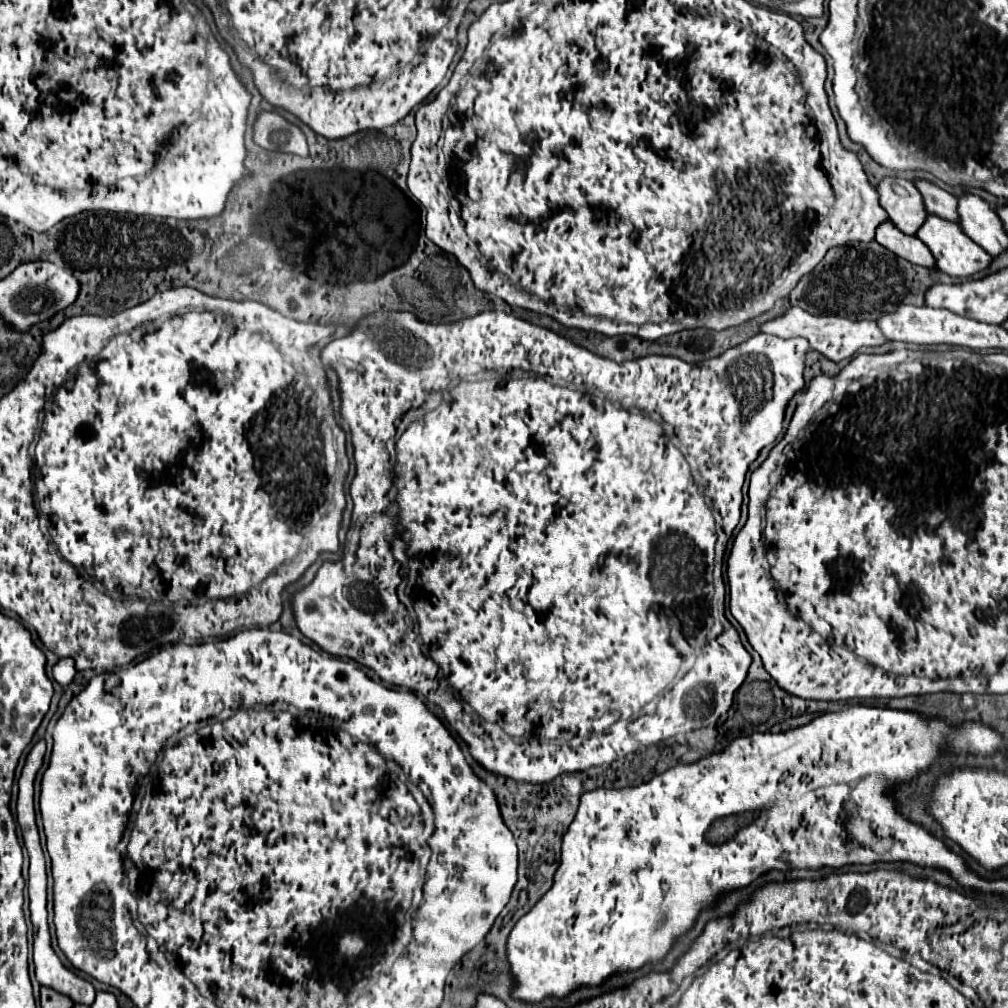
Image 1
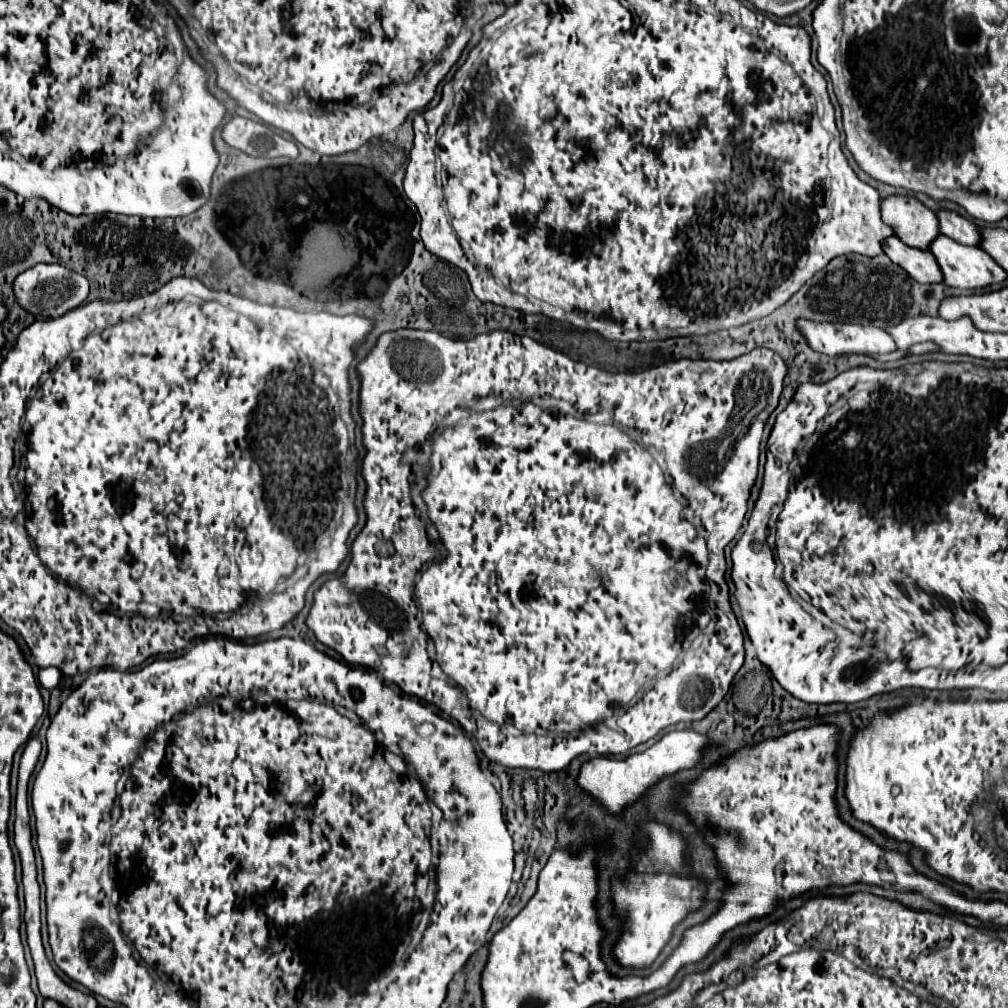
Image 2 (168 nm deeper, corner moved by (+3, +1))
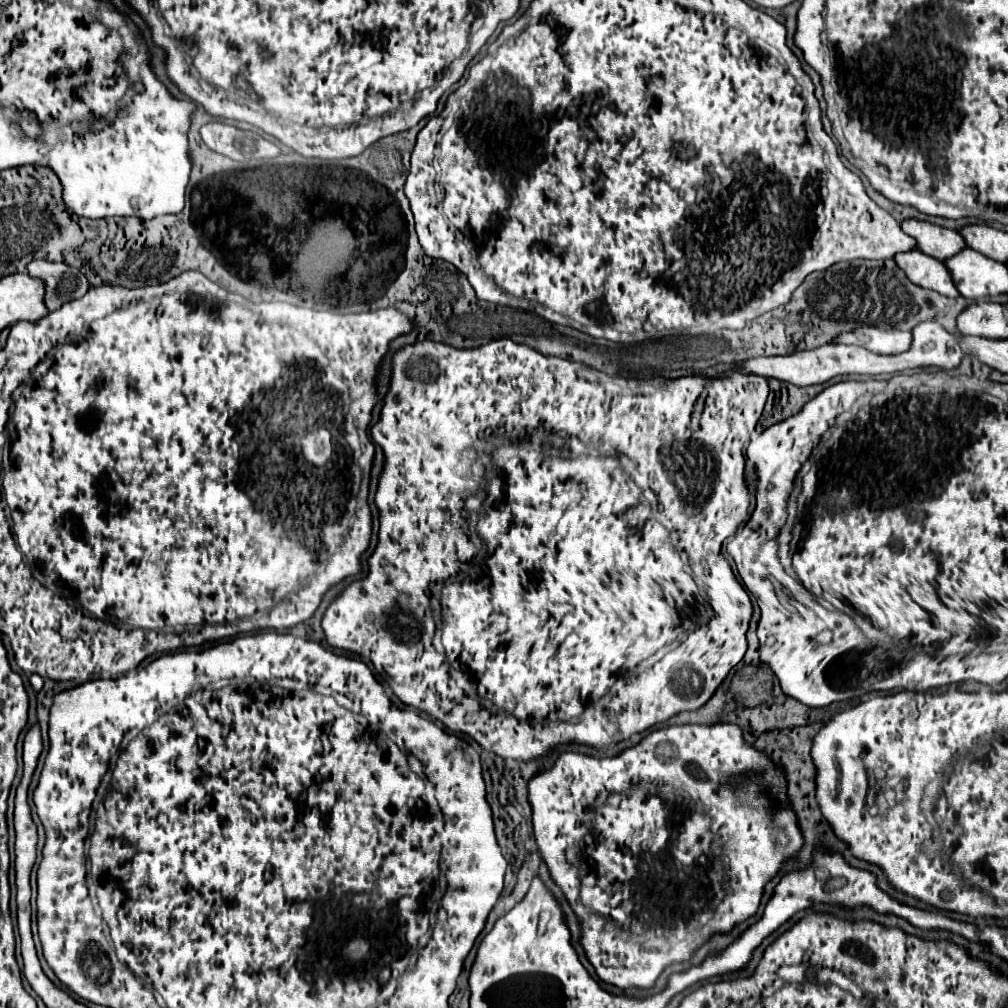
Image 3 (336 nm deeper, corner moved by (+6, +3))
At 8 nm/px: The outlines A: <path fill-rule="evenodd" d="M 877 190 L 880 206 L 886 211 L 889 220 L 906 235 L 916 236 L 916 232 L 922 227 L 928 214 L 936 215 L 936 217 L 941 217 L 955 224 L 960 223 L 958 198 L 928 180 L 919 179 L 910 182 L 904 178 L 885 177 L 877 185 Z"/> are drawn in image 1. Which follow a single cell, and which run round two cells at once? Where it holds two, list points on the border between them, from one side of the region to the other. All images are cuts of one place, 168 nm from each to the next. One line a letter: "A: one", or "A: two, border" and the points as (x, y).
A: two, border (915, 182), (915, 187), (921, 195), (928, 213)

